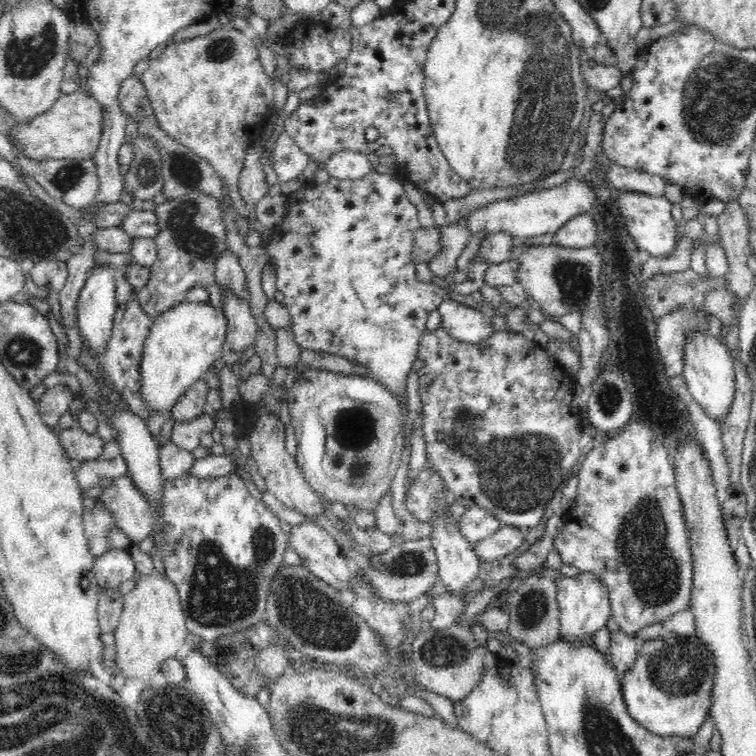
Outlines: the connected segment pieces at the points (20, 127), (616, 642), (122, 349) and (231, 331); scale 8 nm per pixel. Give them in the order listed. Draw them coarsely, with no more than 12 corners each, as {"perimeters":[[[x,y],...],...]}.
{"perimeters":[[[78,89],[16,122],[6,138],[30,159],[93,160],[102,105]],[[621,629],[610,632],[606,654],[618,674],[634,666],[639,647]],[[138,297],[119,304],[111,337],[94,359],[77,360],[147,422],[142,348],[154,319]],[[223,289],[226,351],[244,352],[257,331],[249,304]]]}

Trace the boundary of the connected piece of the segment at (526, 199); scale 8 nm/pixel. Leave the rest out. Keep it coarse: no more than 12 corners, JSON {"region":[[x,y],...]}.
{"region":[[572,178],[478,207],[458,220],[473,235],[530,238],[594,208]]}

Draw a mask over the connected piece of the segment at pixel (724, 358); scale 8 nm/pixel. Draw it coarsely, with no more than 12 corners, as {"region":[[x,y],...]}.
{"region":[[699,328],[682,375],[706,416],[725,420],[736,390],[728,347]]}

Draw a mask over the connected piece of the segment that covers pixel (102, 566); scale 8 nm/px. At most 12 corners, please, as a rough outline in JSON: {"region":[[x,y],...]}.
{"region":[[125,550],[95,558],[93,571],[103,590],[117,589],[134,576],[135,562]]}

